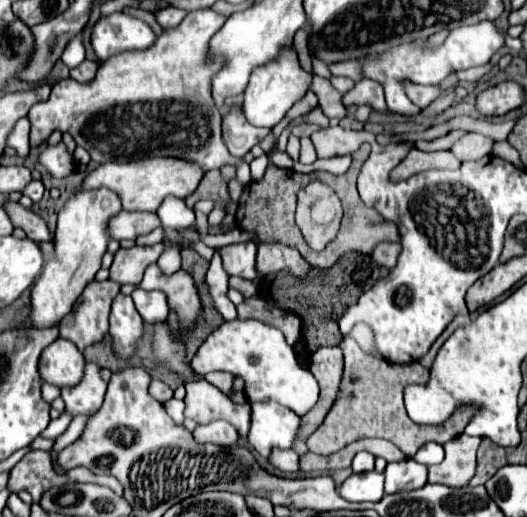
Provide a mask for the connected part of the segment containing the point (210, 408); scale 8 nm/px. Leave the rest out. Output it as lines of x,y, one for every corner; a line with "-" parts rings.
200,379
186,383
184,403
186,403
184,415
188,419
194,419
198,425
210,423
214,419
224,419
236,428
242,441
246,439
250,428
249,402
243,405
236,404
218,387
214,387
206,379

